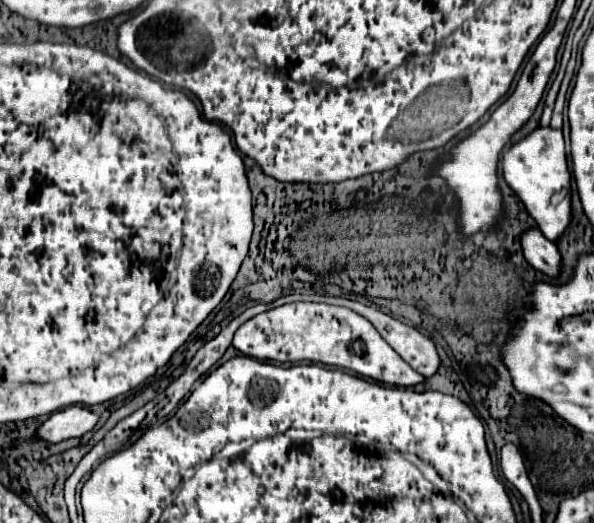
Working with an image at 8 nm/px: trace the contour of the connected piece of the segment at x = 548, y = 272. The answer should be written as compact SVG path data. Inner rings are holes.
M537 228L527 230L521 238L521 244L523 244L525 258L529 260L529 264L535 270L543 272L549 278L559 278L561 254L559 254L557 246L541 234L541 230L537 230Z

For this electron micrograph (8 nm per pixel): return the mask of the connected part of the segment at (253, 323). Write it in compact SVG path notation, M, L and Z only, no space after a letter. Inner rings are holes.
M291 302L279 308L257 314L247 320L233 338L233 346L245 356L275 362L317 362L337 366L375 382L409 388L425 382L425 376L413 370L375 330L375 326L361 314L325 302Z

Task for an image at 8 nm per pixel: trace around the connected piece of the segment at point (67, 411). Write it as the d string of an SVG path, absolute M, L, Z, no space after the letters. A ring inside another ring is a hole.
M69 406L59 412L53 412L37 430L35 438L49 442L49 444L59 444L69 438L81 438L89 430L95 428L99 416L85 408L85 406Z

